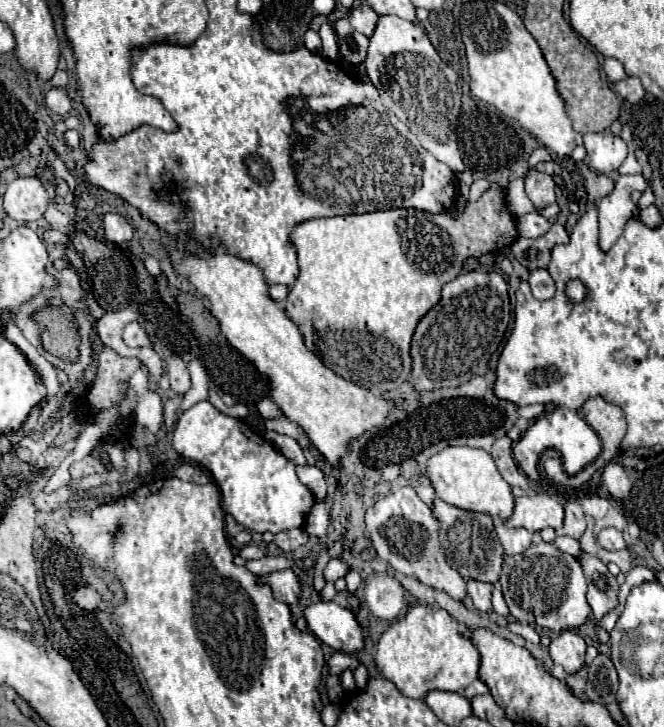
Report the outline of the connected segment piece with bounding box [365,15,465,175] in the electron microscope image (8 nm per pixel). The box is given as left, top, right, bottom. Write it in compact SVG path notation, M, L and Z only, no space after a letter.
M393 15L379 19L365 59L367 75L379 89L381 101L389 107L431 151L439 161L447 163L455 175L465 171L457 147L457 115L461 109L461 93L457 89L457 73L441 61L421 25L413 25Z

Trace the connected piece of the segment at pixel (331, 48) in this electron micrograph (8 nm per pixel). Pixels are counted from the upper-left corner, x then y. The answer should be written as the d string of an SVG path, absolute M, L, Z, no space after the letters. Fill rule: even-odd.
M323 23L321 29L319 29L319 35L321 35L321 39L323 39L323 55L325 55L327 59L335 61L339 49L337 49L337 37L335 37L333 27L331 27L329 23Z

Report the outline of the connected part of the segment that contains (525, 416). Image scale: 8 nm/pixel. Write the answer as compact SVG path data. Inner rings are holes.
M527 405L527 407L519 407L517 413L519 413L519 423L517 423L517 425L529 423L529 421L537 419L537 417L543 413L543 405Z

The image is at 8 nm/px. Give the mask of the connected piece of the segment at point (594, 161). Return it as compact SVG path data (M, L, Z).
M605 131L605 133L585 133L583 145L587 149L587 157L593 169L601 169L601 173L611 173L619 169L619 165L627 157L627 145L621 137Z

